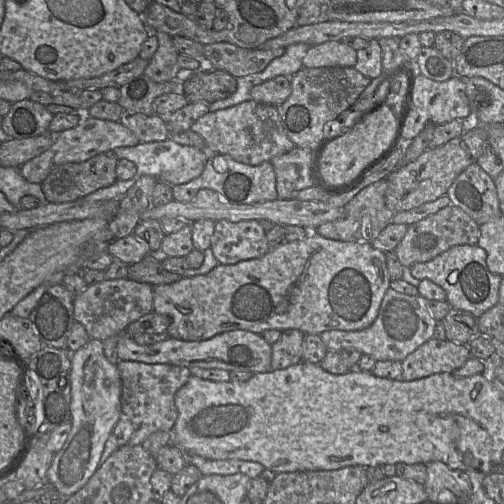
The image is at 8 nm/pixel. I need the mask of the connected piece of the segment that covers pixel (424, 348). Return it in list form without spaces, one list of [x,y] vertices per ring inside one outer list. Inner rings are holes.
[[[431,338],[401,361],[403,381],[417,380],[442,372],[452,373],[470,357],[468,344]]]

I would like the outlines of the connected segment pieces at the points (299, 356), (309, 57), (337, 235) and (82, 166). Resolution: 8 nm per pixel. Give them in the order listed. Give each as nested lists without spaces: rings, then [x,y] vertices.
[[[298,329],[282,331],[280,338],[271,345],[271,370],[280,370],[303,361],[305,333]]]
[[[329,41],[311,46],[303,60],[304,68],[354,67],[357,51],[341,41]]]
[[[386,178],[364,187],[344,206],[343,218],[326,222],[314,231],[333,240],[372,244],[381,231],[391,223],[391,219],[396,213],[390,210],[385,203],[387,187]]]
[[[107,151],[78,163],[66,163],[52,169],[41,183],[48,203],[71,202],[117,181],[118,157]]]

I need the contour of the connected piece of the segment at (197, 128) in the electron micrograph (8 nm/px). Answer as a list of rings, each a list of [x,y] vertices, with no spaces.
[[[252,99],[225,109],[209,111],[194,122],[190,130],[204,139],[207,151],[225,154],[253,166],[270,161],[295,147],[285,134],[277,107]]]

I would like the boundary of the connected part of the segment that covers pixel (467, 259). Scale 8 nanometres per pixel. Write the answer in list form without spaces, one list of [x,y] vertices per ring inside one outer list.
[[[456,245],[427,262],[413,263],[409,269],[419,279],[428,279],[440,286],[446,293],[450,308],[470,312],[479,318],[498,303],[502,277],[489,271],[486,265],[486,251],[474,245]]]

